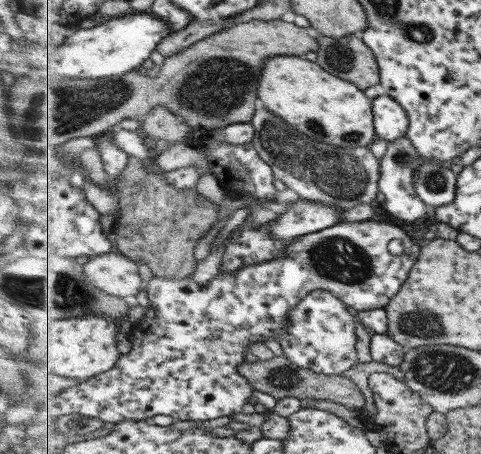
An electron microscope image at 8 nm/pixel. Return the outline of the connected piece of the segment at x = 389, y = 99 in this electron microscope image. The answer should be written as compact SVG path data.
M377 96L373 100L373 113L376 133L381 139L396 141L409 133L409 116L392 96Z

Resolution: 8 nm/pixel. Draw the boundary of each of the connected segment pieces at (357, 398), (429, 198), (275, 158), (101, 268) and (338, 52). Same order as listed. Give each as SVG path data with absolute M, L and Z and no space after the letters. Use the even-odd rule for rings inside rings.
M276 356L271 360L244 362L238 366L238 371L245 380L253 385L253 388L265 392L275 399L297 397L303 399L317 399L338 402L347 408L362 410L365 406L365 396L357 388L357 384L341 375L327 375L313 370L301 368L285 356Z
M426 159L414 182L420 197L433 208L455 202L457 183L458 175L449 169L448 163Z
M259 108L253 121L255 138L252 143L265 162L272 165L274 175L288 188L299 193L301 199L322 202L342 210L351 210L359 204L376 207L375 198L380 191L381 163L369 147L339 147L317 142L303 136L267 108Z
M112 250L84 260L85 274L91 284L96 284L109 294L127 298L137 296L143 284L139 264L134 258Z
M320 34L318 39L317 62L327 72L333 72L343 80L353 80L353 84L357 84L363 90L379 84L376 54L361 35L333 38Z

